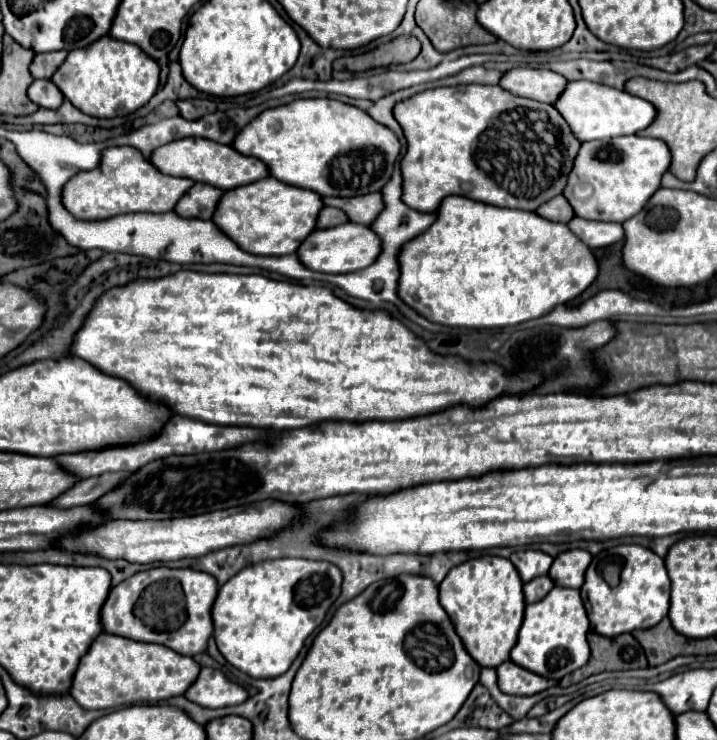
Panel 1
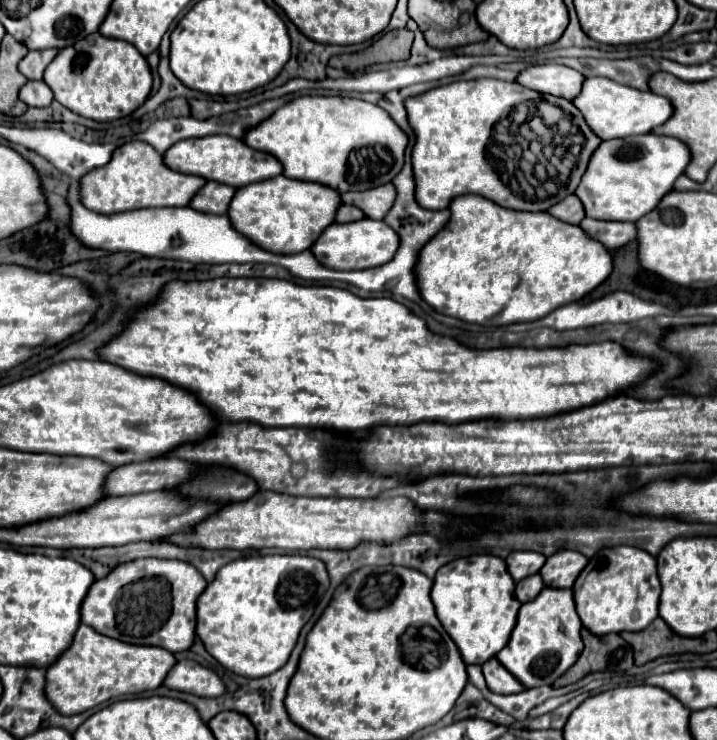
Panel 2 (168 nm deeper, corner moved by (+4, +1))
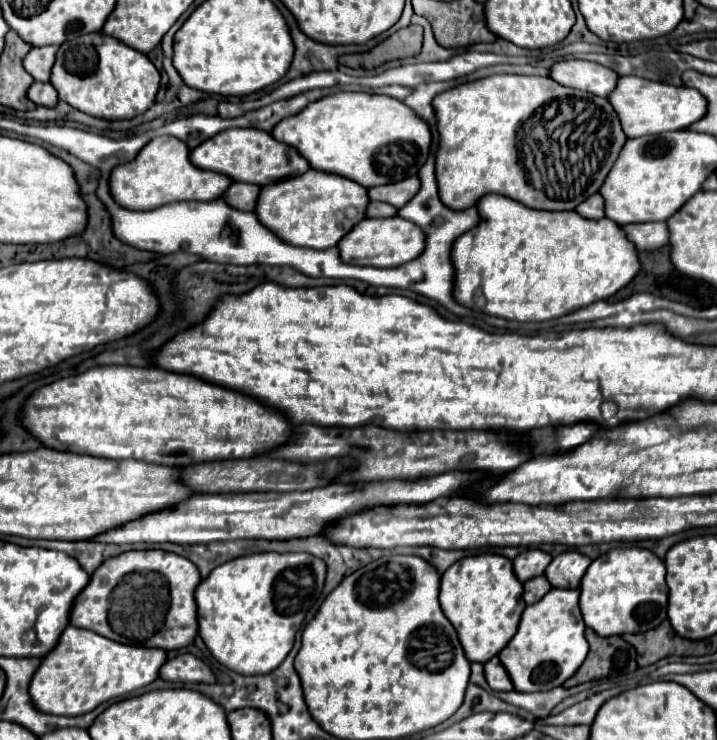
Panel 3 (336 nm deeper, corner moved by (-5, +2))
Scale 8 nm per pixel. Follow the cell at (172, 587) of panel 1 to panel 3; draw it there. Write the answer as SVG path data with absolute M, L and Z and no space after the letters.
M131 550L119 554L117 558L107 558L89 578L89 584L77 594L69 624L85 630L93 630L109 640L129 644L129 646L147 646L147 648L163 648L177 650L189 646L197 636L197 606L193 600L193 592L201 582L197 566L183 556L163 550Z

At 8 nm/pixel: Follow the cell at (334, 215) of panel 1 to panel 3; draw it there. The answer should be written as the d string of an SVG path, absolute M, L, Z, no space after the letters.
M371 202L367 208L367 216L369 218L387 218L387 216L395 216L397 208L383 204L383 202Z

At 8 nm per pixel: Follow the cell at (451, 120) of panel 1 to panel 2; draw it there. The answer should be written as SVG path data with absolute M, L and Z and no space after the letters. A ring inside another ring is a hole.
M474 79L442 85L408 99L404 107L416 135L412 169L416 183L414 195L420 207L446 209L454 197L476 193L506 209L546 211L572 195L600 139L588 129L584 119L570 119L570 129L564 129L562 137L556 139L554 133L558 133L558 127L550 129L542 115L534 123L530 115L532 101L540 101L542 97L518 83ZM530 121L534 127L530 127ZM502 123L516 125L516 129L528 131L528 135L522 131L504 133L502 129L506 127Z

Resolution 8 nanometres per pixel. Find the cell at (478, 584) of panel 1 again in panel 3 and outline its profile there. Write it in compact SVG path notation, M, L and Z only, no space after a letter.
M499 554L467 556L461 562L449 566L449 570L445 570L441 576L439 602L443 614L457 630L469 662L481 664L497 656L513 638L525 610L523 584L515 578L511 560Z

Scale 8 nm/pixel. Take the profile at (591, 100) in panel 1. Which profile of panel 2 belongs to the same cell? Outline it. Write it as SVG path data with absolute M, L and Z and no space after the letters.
M604 77L584 79L582 91L572 103L584 115L588 127L592 127L592 131L600 139L616 139L616 137L650 133L654 127L662 125L672 115L672 105L666 97L654 95L650 91L638 91Z

